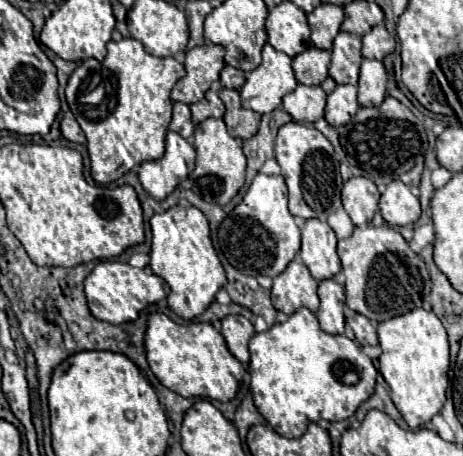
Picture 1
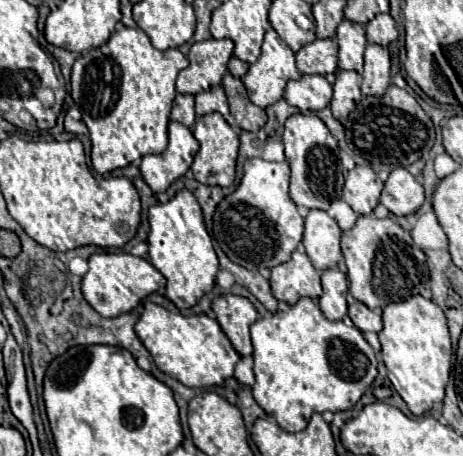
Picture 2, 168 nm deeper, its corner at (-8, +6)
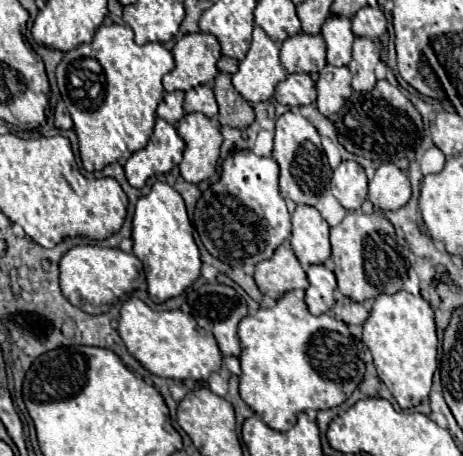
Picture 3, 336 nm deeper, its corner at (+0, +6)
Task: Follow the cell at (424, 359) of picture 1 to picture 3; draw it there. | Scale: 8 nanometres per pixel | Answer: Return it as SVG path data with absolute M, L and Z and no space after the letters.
M408 291L394 295L378 295L370 317L364 323L364 345L374 357L374 365L382 383L390 389L402 409L416 407L432 389L432 380L439 367L436 323L432 307Z

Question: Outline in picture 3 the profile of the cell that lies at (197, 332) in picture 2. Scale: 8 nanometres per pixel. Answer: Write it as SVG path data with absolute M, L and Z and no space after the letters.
M130 297L120 311L118 333L128 351L158 377L176 381L192 377L196 381L206 381L212 373L220 371L222 353L216 339L206 329L200 329L196 319L184 311L154 311L138 297Z

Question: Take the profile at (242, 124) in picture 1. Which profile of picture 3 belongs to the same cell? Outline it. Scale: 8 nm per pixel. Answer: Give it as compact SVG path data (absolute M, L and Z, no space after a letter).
M218 73L214 81L214 95L220 107L218 121L222 125L230 125L236 129L246 129L248 125L254 123L254 109L240 93L236 93L230 75L228 73Z

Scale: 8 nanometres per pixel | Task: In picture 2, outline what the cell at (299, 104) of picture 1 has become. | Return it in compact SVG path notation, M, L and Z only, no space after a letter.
M302 75L286 85L284 99L302 113L316 113L330 105L332 85L322 75Z

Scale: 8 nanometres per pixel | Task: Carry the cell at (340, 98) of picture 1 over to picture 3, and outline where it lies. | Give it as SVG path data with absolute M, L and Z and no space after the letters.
M326 65L320 71L320 79L316 83L316 87L318 87L316 107L324 117L338 113L338 109L344 105L344 101L352 95L350 83L352 83L352 73L348 71L348 67Z

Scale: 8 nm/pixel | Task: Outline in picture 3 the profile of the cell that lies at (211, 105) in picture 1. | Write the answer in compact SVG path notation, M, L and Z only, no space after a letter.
M198 85L186 93L184 99L184 111L186 113L204 113L206 117L218 115L218 103L214 99L214 91L208 85Z

